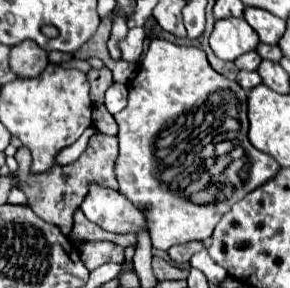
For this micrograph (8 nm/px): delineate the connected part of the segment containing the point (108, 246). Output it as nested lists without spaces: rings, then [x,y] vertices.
[[[92,241],[92,243],[82,245],[80,259],[84,261],[88,271],[94,271],[108,261],[122,263],[124,261],[124,251],[122,251],[120,245],[116,245],[112,241]]]

